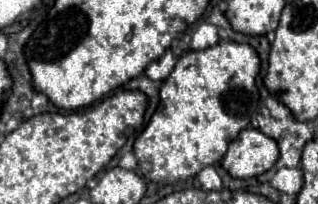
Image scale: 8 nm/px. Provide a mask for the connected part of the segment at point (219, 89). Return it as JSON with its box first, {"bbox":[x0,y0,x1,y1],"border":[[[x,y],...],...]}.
{"bbox":[134,42,260,184],"border":[[[218,42],[216,46],[212,46],[212,48],[206,48],[206,50],[198,50],[198,52],[186,52],[184,56],[180,56],[178,58],[178,62],[176,62],[176,66],[174,66],[174,70],[172,70],[172,74],[162,82],[162,86],[160,86],[160,104],[158,104],[158,108],[156,108],[156,112],[150,116],[150,120],[148,120],[148,124],[144,126],[144,130],[136,136],[136,140],[134,140],[134,156],[136,156],[136,160],[138,160],[138,172],[140,172],[140,176],[142,178],[146,178],[146,180],[150,180],[150,182],[168,182],[168,184],[172,184],[172,182],[176,182],[176,180],[186,180],[188,176],[196,176],[202,168],[206,168],[206,166],[214,166],[214,164],[218,164],[222,158],[224,158],[224,154],[226,154],[226,150],[228,150],[228,142],[232,142],[238,134],[240,134],[240,130],[244,130],[244,128],[248,128],[250,126],[250,118],[252,118],[252,114],[256,114],[258,112],[258,106],[260,106],[260,94],[258,94],[258,88],[256,88],[256,76],[260,74],[260,58],[258,58],[258,54],[256,54],[256,50],[250,46],[250,44],[238,44],[238,42]]]}

